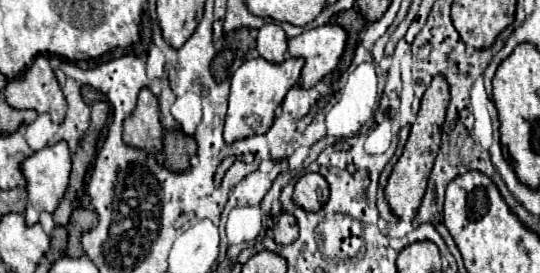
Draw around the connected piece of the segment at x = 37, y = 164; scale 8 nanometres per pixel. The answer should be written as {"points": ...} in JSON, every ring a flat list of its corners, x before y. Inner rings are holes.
{"points":[[58,142,54,146,42,148,40,152,36,152,34,156,26,158,22,162,22,172,26,176,26,190,28,190,28,206,26,206,26,224,34,226,40,220,40,212,54,212,56,206,60,204,60,198,64,196,64,190,68,188,68,180,70,180,70,168,72,168,72,158,70,158,70,150,66,142]]}

